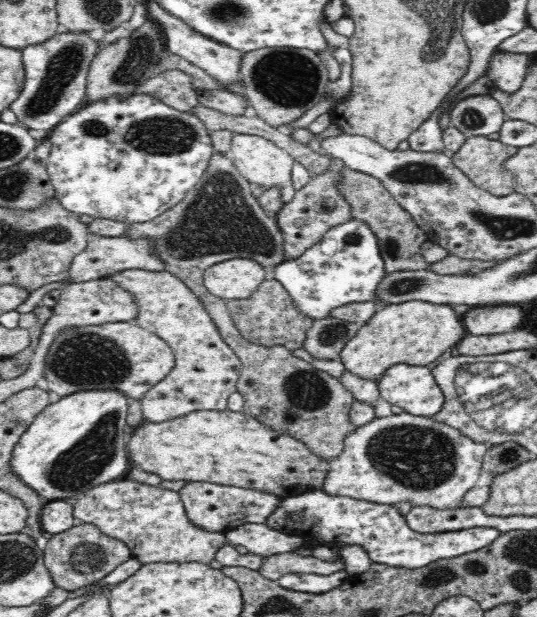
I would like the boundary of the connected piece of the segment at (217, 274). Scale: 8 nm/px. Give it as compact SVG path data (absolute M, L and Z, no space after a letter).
M244 258L217 263L203 273L206 290L225 300L248 299L264 279L264 266Z

